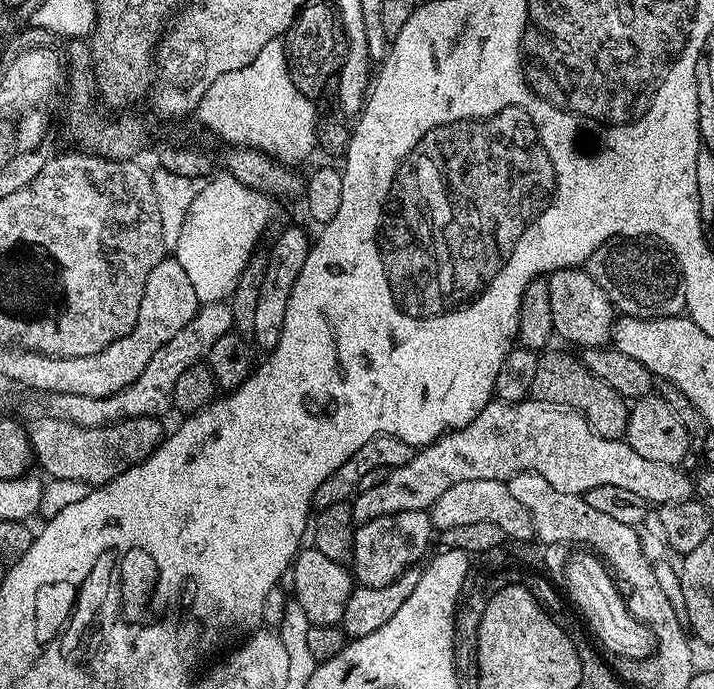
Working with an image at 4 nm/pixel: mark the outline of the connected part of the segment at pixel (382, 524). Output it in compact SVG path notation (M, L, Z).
M399 511L396 515L382 515L363 521L355 527L354 546L350 570L353 579L363 588L378 589L402 575L408 567L418 561L427 550L434 529L431 513L422 511Z

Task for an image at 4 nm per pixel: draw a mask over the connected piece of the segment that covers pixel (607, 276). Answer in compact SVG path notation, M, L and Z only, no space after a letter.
M613 238L607 240L586 261L586 271L610 298L613 309L625 316L662 318L685 311L684 274L672 252L659 240L651 238Z

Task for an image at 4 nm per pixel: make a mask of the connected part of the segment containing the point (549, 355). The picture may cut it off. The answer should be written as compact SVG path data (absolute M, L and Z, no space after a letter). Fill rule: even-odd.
M545 351L540 356L538 371L534 373L532 396L541 402L558 404L562 408L571 408L580 413L597 436L605 436L611 440L621 439L628 431L629 401L619 396L610 386L606 386L606 382L602 382L602 386L596 386L596 376L580 358L572 357L568 352L552 351Z

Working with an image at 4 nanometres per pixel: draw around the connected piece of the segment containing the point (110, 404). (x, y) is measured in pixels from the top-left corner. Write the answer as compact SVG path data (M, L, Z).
M227 303L205 304L196 311L196 316L166 346L162 346L150 358L146 370L134 378L130 386L118 390L104 398L82 398L82 394L53 395L51 415L60 417L61 420L69 420L75 424L81 424L87 428L97 428L103 424L117 424L120 420L129 420L139 416L163 417L167 408L173 407L172 395L174 386L178 386L178 378L201 358L207 357L210 346L222 338L222 334L233 331L232 310Z

